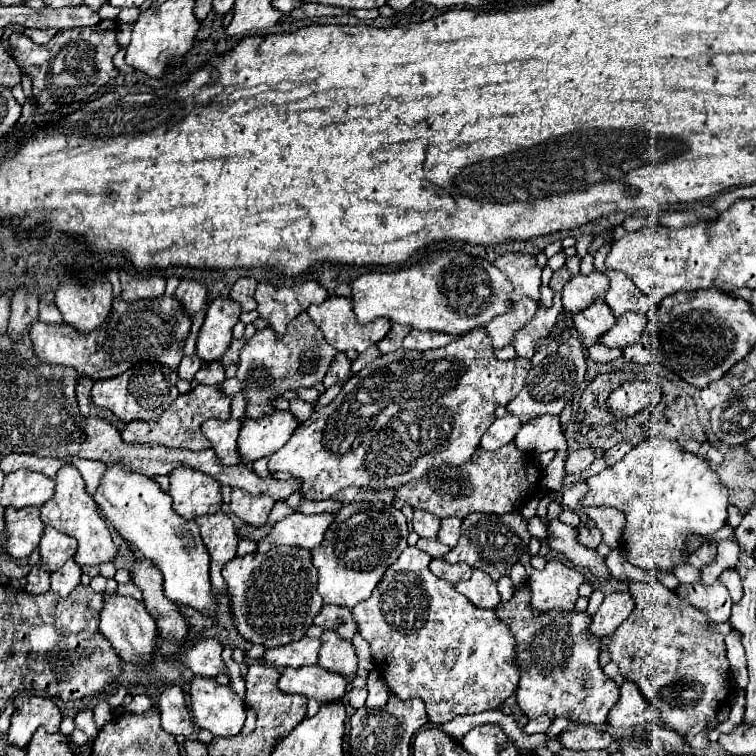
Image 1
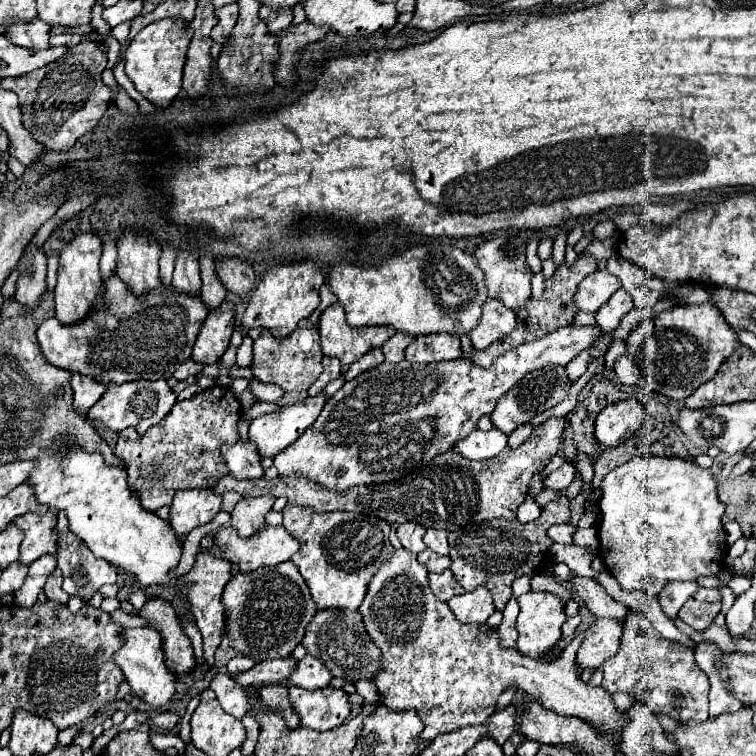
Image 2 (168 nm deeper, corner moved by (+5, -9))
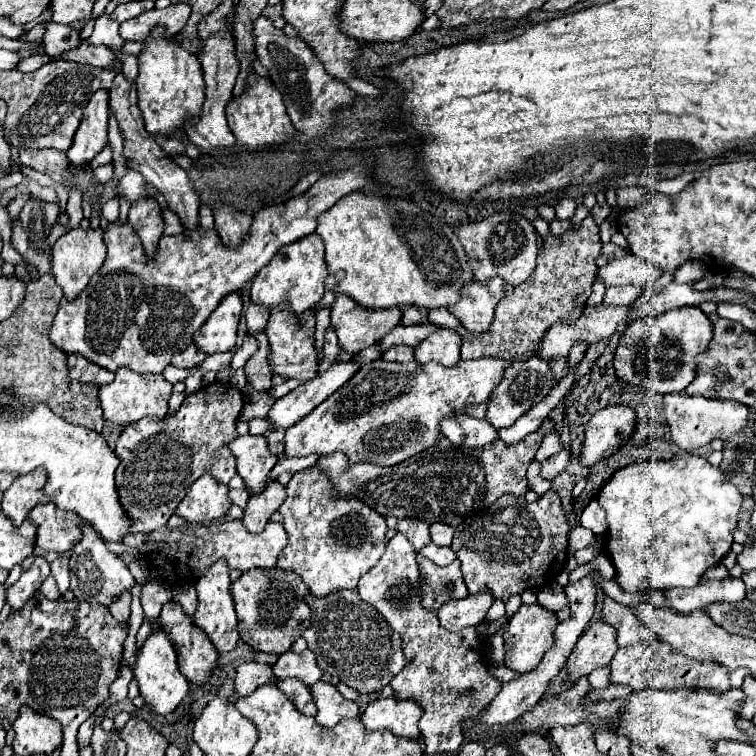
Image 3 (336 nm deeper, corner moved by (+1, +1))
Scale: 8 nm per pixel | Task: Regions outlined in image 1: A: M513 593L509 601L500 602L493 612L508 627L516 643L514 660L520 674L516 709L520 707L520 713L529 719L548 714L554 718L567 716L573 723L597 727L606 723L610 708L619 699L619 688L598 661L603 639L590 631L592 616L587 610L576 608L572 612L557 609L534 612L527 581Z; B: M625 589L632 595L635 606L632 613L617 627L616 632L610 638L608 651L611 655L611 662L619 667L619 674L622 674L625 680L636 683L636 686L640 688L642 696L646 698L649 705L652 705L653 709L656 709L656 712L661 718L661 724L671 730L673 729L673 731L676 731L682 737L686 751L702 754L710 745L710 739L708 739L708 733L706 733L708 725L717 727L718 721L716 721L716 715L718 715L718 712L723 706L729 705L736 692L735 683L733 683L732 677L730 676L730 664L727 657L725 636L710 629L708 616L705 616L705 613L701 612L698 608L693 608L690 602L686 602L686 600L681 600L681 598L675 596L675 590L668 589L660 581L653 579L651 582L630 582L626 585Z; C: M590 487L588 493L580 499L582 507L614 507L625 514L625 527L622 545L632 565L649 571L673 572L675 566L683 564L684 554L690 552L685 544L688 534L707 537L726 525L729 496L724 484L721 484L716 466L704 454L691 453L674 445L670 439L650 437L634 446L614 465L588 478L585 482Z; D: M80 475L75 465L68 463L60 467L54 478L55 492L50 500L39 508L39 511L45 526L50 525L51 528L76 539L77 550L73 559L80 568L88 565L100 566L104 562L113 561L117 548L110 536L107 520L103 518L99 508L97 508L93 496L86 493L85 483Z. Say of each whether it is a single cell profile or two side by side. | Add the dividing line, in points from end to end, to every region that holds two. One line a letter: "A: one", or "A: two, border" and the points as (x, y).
A: one
B: one
C: one
D: one

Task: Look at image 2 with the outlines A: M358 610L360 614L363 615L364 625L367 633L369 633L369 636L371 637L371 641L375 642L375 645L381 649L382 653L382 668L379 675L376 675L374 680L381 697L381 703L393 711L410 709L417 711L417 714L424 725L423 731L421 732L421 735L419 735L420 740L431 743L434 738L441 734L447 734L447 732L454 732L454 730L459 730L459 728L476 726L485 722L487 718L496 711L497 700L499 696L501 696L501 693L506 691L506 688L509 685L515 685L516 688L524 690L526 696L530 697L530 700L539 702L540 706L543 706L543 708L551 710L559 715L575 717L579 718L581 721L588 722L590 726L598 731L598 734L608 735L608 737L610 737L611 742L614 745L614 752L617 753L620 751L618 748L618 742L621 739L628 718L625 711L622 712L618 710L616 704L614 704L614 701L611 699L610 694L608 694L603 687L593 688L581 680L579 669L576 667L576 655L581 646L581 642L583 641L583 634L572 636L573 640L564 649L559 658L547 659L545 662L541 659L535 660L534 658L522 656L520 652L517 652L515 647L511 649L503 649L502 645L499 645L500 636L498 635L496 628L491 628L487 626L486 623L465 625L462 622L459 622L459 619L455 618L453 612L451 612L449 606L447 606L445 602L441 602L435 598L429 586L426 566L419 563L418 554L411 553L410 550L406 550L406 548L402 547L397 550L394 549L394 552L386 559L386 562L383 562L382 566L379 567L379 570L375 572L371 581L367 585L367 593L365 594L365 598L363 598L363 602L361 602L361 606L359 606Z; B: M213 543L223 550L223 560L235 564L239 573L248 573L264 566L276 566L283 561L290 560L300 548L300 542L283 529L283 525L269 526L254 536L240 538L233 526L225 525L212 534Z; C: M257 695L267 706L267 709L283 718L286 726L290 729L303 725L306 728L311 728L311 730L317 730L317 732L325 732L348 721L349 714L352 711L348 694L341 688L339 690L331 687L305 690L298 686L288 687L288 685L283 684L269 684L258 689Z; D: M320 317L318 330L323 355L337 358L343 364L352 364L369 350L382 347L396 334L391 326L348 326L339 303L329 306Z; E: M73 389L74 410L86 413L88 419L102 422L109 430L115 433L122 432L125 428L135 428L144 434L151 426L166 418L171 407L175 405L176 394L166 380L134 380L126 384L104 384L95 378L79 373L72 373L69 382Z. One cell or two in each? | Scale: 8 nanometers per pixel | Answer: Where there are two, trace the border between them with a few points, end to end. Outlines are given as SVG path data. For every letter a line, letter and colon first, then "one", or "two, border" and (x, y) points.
A: one
B: one
C: two, border (289, 687), (288, 699), (299, 718), (300, 724)
D: one
E: two, border (107, 384), (106, 389), (86, 412)

